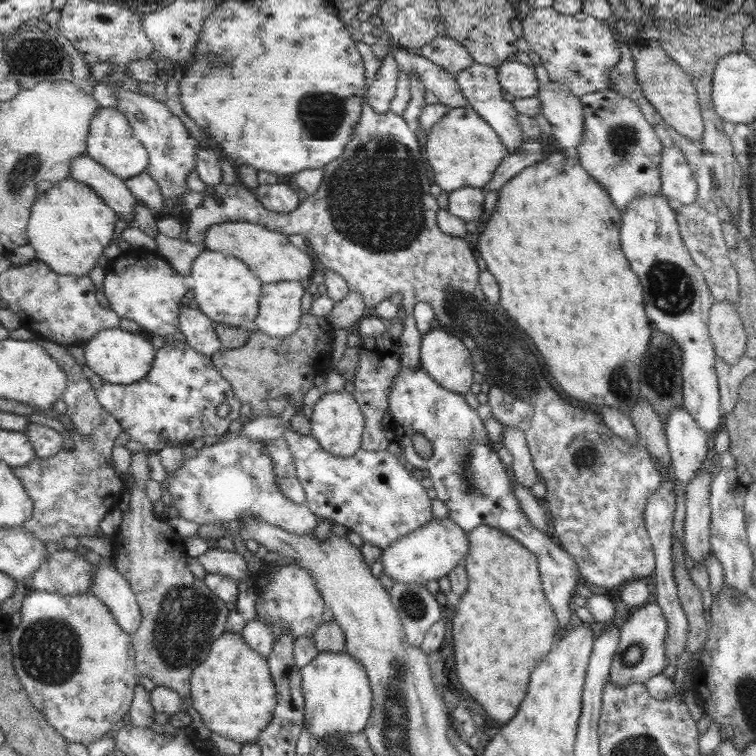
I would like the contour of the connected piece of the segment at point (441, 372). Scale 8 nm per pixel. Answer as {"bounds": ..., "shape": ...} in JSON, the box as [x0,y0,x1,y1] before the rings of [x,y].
{"bounds":[420,326,475,395],"shape":[[[442,326],[421,338],[420,364],[443,388],[462,395],[475,381],[471,380],[472,355],[464,340]]]}

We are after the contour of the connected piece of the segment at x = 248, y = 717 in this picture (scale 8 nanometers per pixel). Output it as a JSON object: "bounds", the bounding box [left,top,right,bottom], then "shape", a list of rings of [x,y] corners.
{"bounds":[192,631,278,745],"shape":[[[225,631],[213,644],[213,652],[193,674],[192,706],[201,716],[206,731],[213,731],[244,745],[255,743],[272,723],[278,693],[268,659],[253,650],[243,635]]]}

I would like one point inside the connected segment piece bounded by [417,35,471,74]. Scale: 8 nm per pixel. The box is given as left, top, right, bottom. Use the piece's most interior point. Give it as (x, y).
(447, 52)

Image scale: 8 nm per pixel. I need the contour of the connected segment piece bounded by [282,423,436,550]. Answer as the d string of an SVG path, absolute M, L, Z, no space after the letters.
M291 423L288 424L282 437L293 454L299 481L306 491L305 504L311 512L319 518L328 518L346 526L349 531L360 535L364 543L385 550L436 518L433 512L434 500L429 498L422 481L411 476L410 466L402 456L393 455L387 450L371 452L363 448L351 457L335 456L325 451L312 435L303 435L295 431Z

